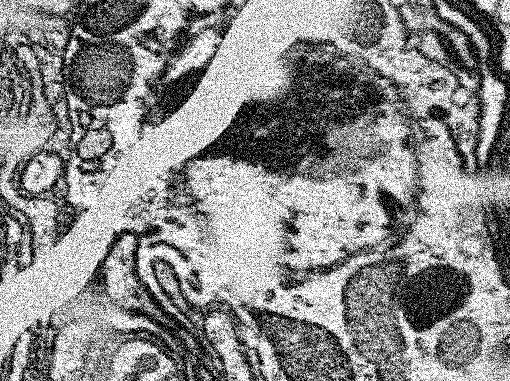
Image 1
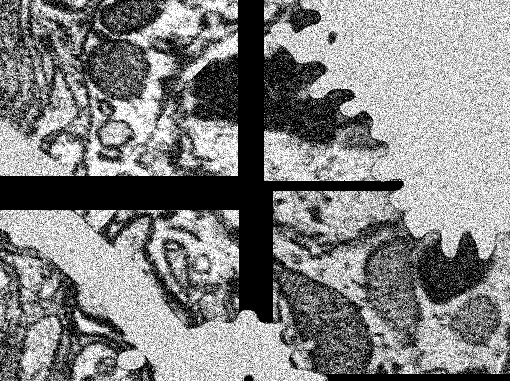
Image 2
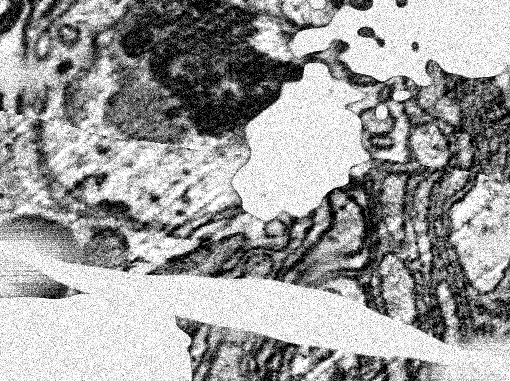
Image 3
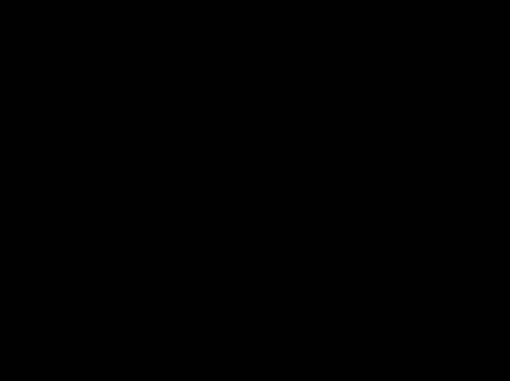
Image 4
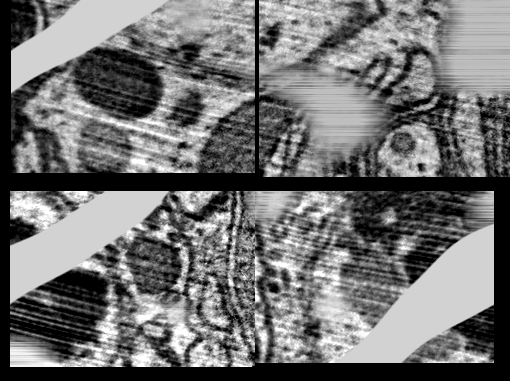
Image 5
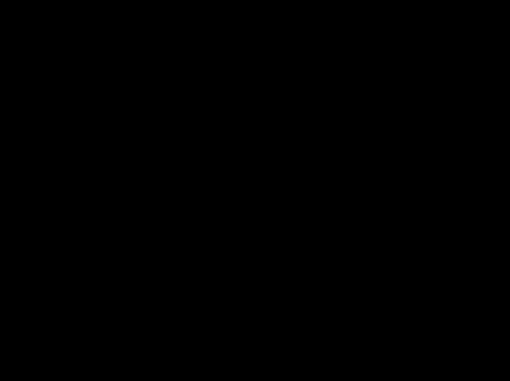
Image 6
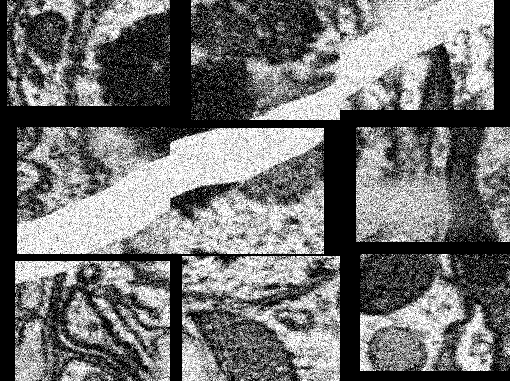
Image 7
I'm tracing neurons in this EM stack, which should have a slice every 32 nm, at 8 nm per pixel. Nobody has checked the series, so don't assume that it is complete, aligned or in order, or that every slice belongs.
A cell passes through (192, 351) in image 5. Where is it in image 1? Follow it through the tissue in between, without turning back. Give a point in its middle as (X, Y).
(40, 175)

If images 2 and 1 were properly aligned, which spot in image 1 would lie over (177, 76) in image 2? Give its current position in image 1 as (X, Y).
(160, 69)

